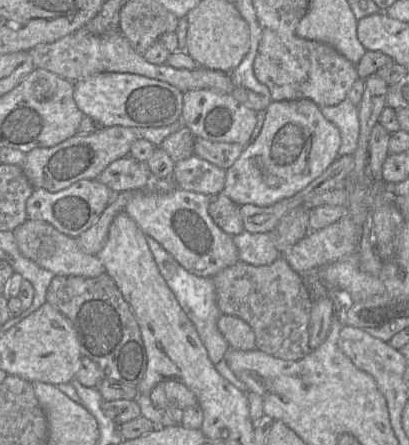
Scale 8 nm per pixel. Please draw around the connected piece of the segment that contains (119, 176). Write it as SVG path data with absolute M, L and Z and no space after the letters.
M131 156L109 164L97 180L108 186L115 194L145 190L150 181L150 171L145 163Z

